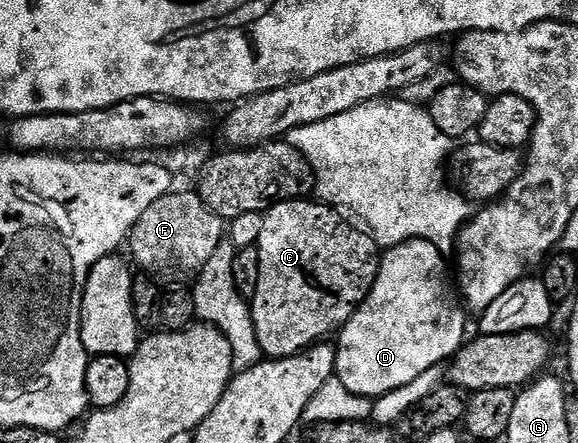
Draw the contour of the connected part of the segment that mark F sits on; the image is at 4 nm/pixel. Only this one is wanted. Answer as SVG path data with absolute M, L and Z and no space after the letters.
M170 190L159 202L151 202L139 222L135 222L129 233L127 248L133 251L132 263L138 264L146 276L156 277L158 281L188 280L196 278L210 261L211 254L226 239L227 224L216 216L196 191L177 192Z

